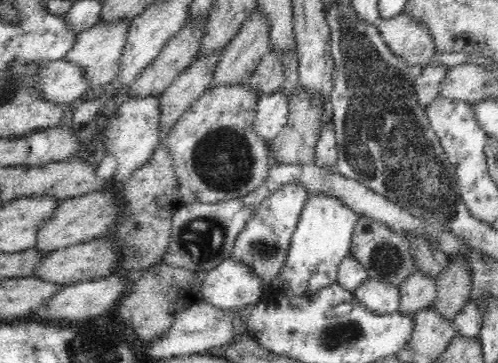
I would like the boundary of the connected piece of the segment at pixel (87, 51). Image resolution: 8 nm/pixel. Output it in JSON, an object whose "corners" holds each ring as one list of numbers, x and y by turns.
{"corners":[[121,19,109,21,97,21,90,29,82,30,76,36,74,46,67,52,65,60,73,62,83,68,86,73,90,89,95,86,111,86,118,78,120,61,127,45,127,30,130,23,125,23]]}

